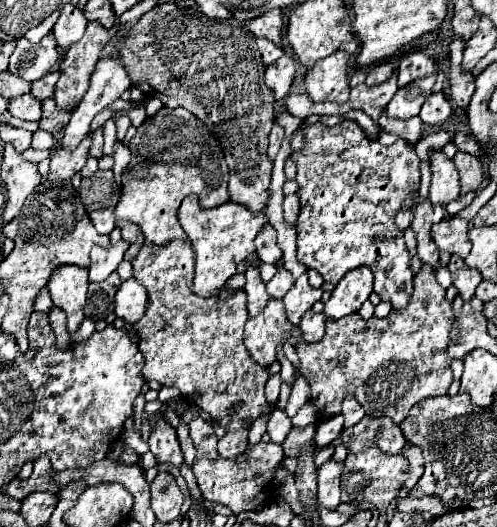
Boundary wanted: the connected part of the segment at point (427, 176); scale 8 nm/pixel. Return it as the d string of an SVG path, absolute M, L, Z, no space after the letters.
M421 161L420 174L421 174L421 181L418 193L420 198L426 198L429 193L429 187L432 178L429 162Z

